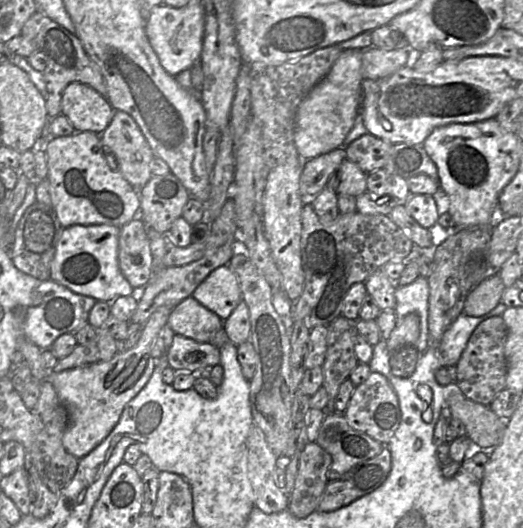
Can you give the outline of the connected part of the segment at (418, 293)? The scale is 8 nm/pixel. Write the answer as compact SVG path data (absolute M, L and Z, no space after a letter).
M419 275L412 283L397 287L395 290L396 306L394 313L400 319L410 313L420 318L420 335L414 347L424 352L430 345L428 329L429 284L427 278Z

